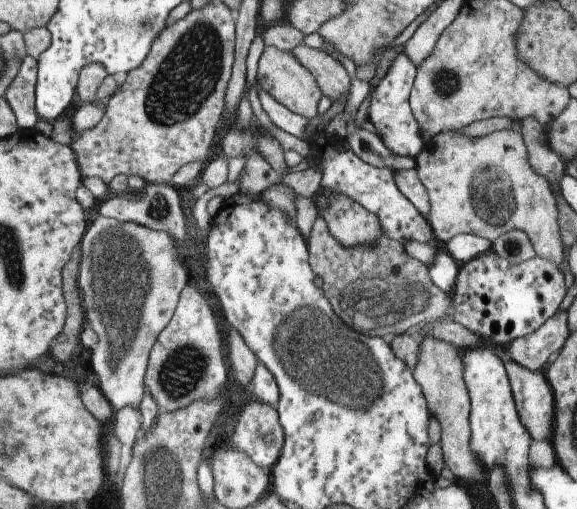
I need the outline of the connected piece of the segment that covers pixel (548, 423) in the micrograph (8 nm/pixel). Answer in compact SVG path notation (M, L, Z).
M512 358L504 359L503 361L513 391L515 406L524 427L526 427L534 440L546 439L550 443L554 431L554 398L551 385L542 374L542 371L529 370L522 364L515 362Z

